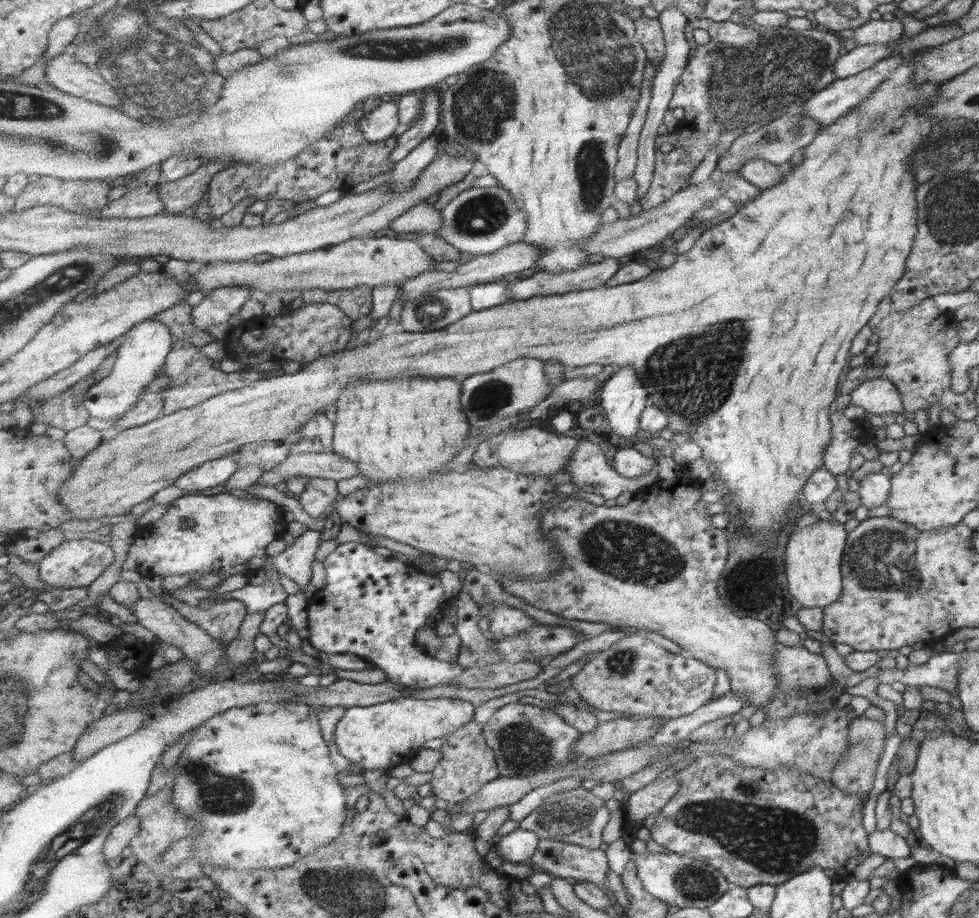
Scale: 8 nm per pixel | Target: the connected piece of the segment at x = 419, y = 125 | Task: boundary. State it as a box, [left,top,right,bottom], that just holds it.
[392,87,441,164]

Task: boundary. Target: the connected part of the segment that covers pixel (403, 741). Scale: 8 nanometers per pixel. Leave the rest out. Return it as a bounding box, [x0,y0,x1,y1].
[335,698,475,772]

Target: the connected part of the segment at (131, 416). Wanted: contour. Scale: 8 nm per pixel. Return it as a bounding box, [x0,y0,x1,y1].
[87,391,166,431]

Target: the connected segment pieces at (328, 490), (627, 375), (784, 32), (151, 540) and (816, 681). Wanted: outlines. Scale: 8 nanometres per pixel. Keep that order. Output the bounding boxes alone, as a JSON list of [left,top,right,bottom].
[[300,477,338,519],[600,366,649,443],[665,16,842,197],[122,492,288,579],[772,638,834,692]]

